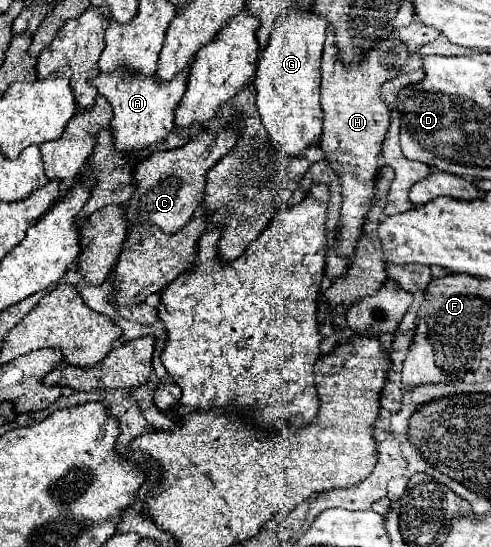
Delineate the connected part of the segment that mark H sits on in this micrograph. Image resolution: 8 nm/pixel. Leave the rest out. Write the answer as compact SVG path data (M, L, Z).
M330 25L326 31L322 53L322 151L326 153L332 169L342 179L342 213L340 213L340 253L350 259L356 241L362 235L366 213L372 207L374 181L380 169L382 141L390 125L390 109L380 97L380 87L398 77L408 63L410 49L400 39L400 31L390 33L378 47L372 47L358 63L344 63L336 49L336 31Z

